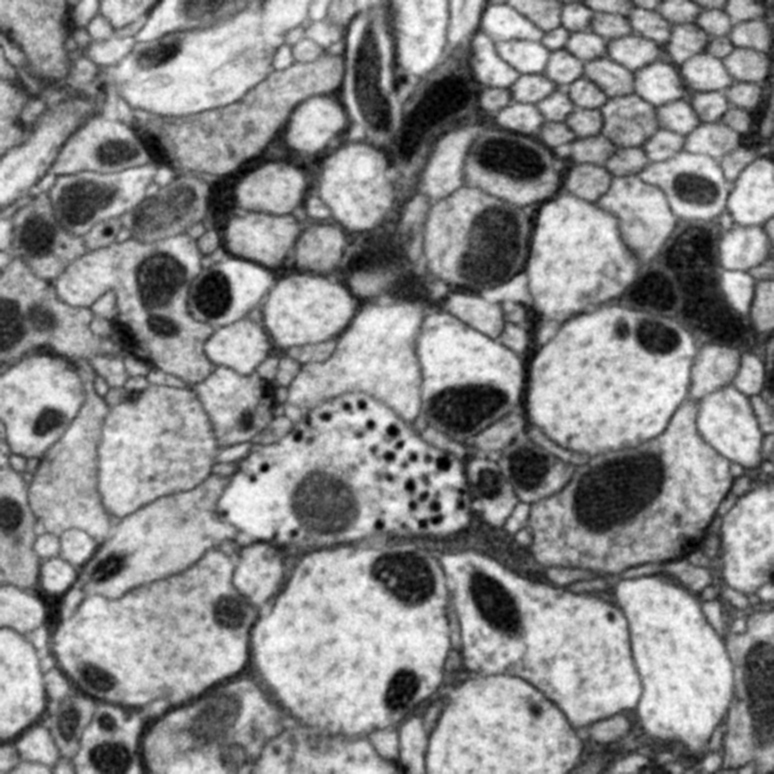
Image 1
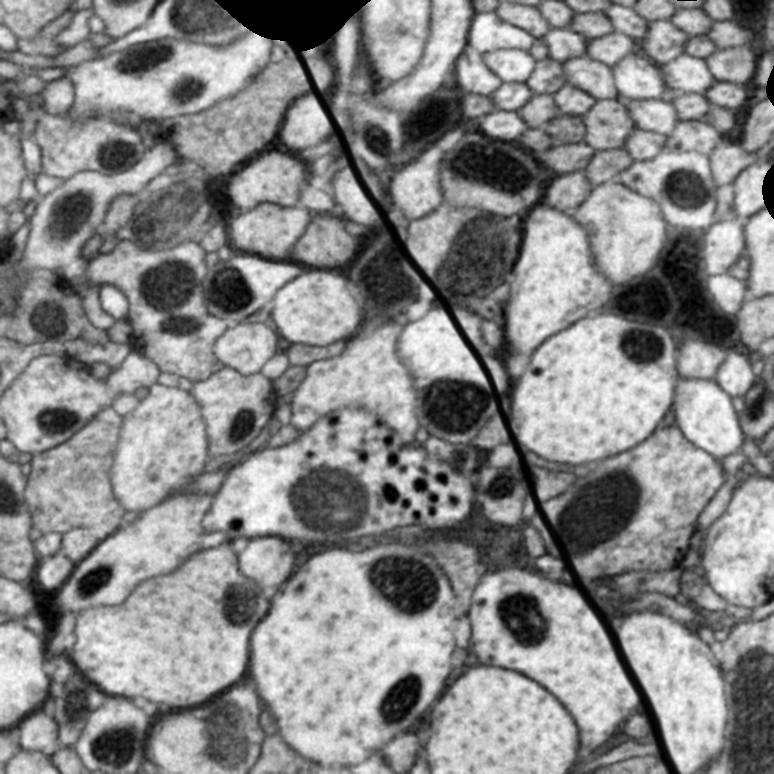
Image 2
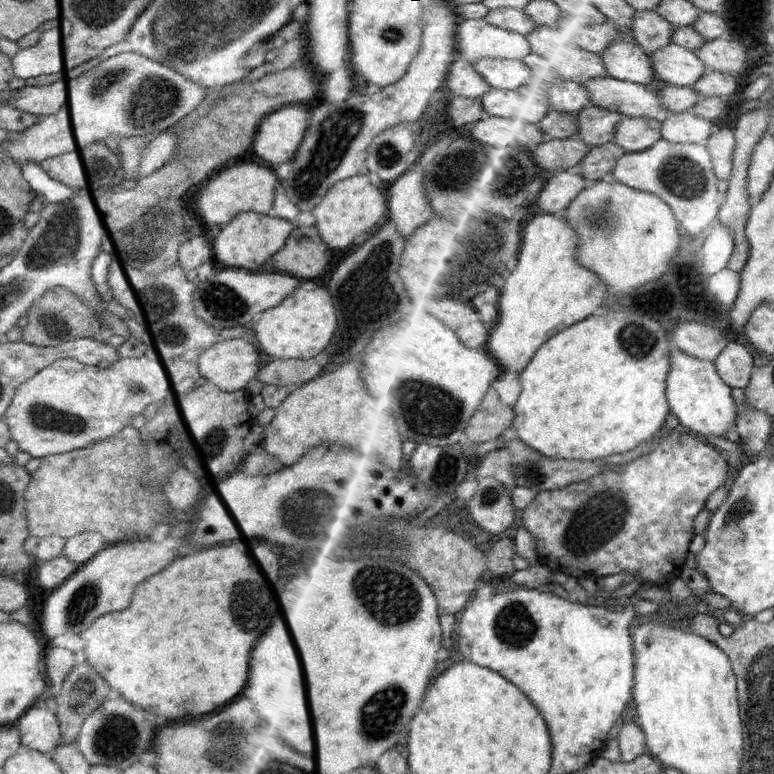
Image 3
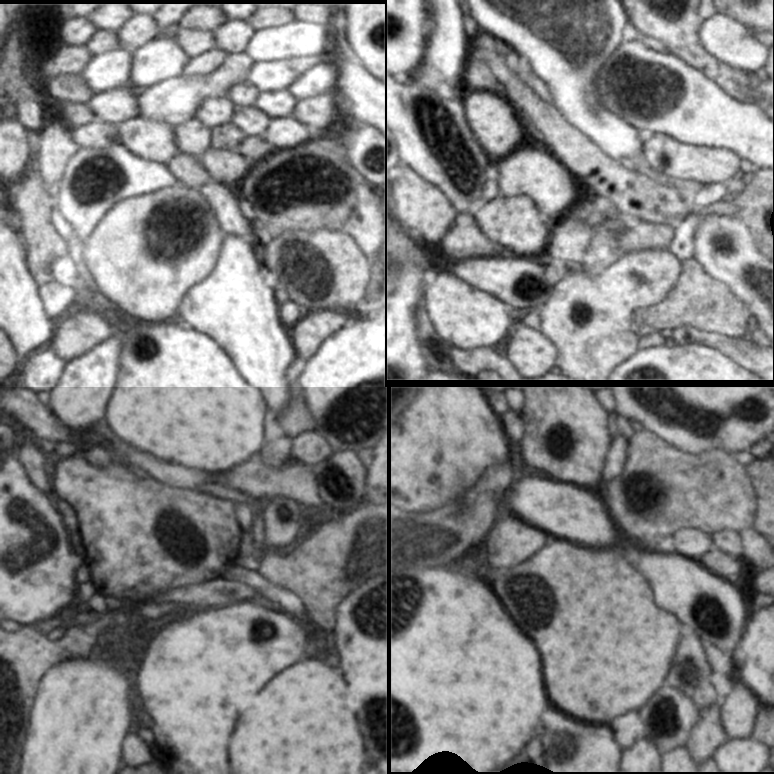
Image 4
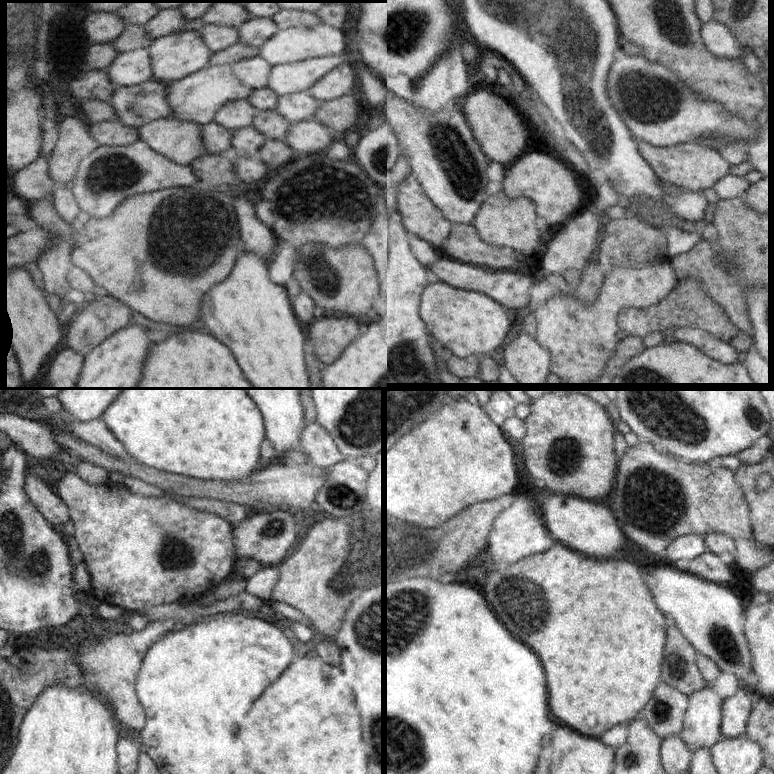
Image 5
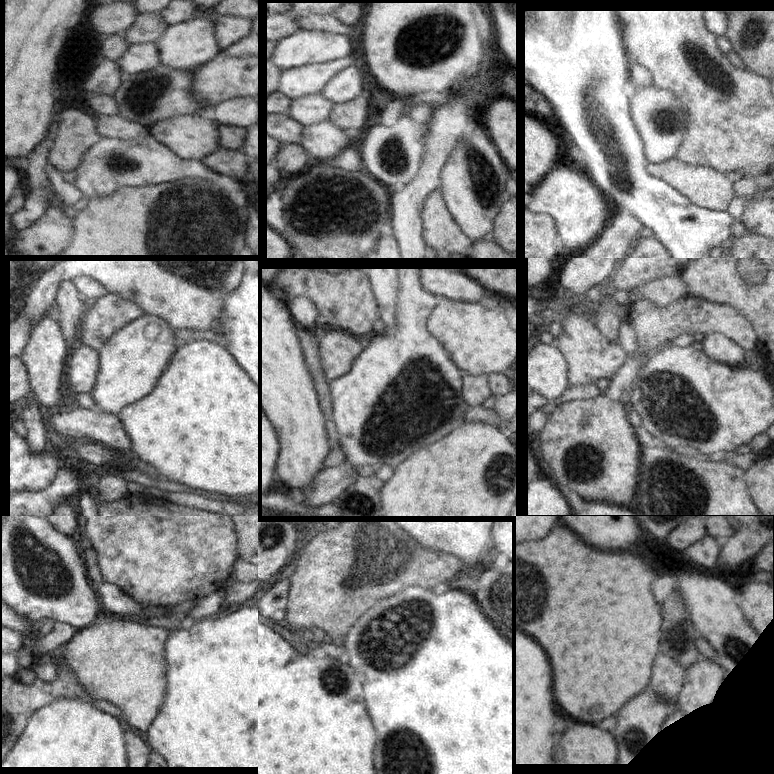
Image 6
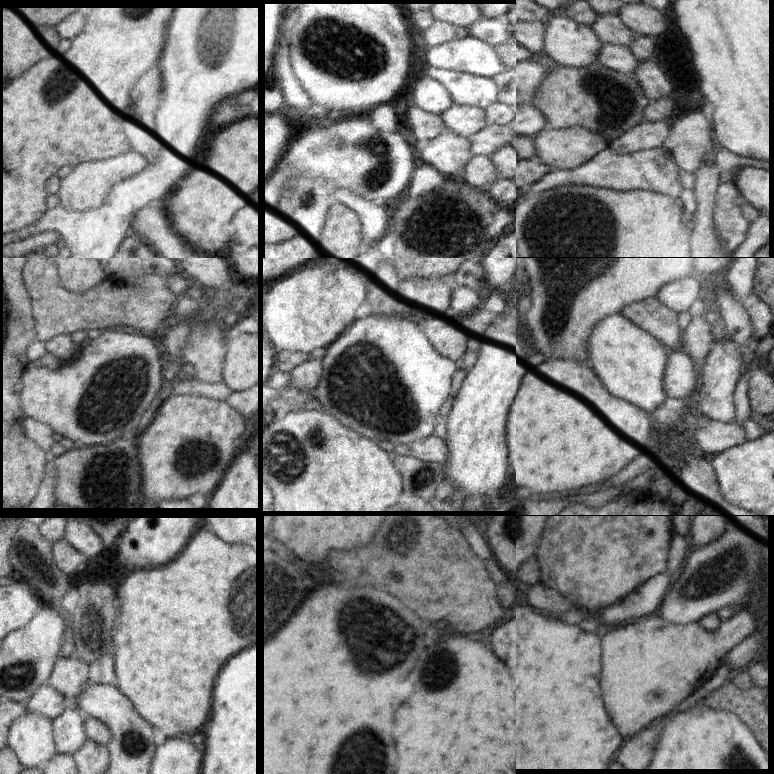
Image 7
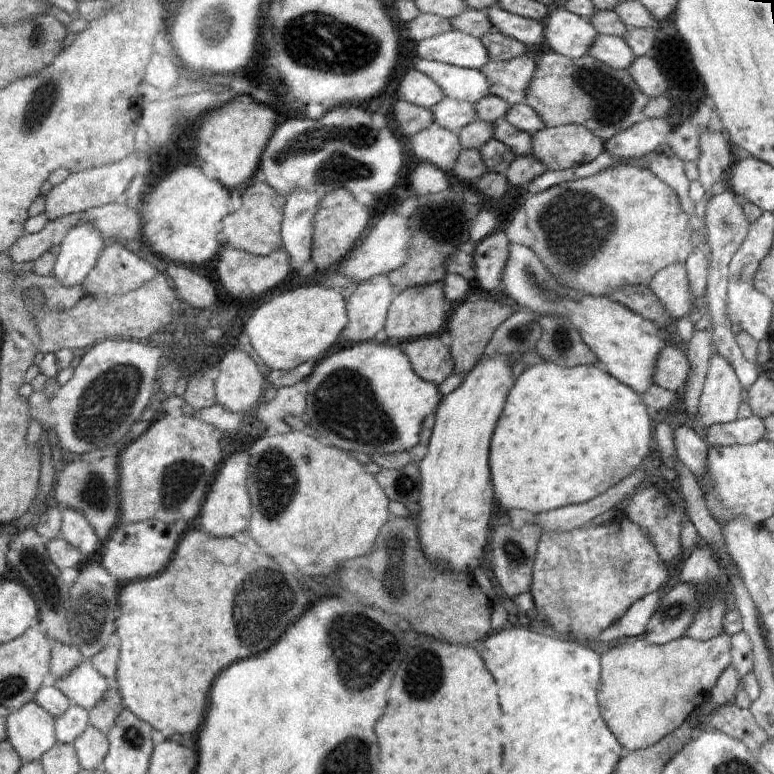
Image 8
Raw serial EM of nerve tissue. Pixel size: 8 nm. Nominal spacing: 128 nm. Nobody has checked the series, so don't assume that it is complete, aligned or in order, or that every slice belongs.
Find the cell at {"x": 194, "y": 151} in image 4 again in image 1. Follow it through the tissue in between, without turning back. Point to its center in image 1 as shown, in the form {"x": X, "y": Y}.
{"x": 628, "y": 121}

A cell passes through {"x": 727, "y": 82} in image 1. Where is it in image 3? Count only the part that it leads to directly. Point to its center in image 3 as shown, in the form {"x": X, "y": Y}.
{"x": 673, "y": 65}

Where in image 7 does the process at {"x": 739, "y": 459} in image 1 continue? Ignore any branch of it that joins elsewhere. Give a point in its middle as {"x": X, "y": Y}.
{"x": 632, "y": 363}

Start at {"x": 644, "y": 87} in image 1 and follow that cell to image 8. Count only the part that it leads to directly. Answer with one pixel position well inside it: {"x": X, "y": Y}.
{"x": 569, "y": 34}

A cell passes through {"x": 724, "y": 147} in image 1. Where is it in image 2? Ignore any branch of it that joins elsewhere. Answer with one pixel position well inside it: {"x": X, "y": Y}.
{"x": 694, "y": 136}

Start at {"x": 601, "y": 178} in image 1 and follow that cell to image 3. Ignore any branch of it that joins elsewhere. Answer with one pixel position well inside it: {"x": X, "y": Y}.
{"x": 557, "y": 196}

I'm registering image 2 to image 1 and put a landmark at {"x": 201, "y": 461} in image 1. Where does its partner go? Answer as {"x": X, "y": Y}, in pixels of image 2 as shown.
{"x": 206, "y": 458}

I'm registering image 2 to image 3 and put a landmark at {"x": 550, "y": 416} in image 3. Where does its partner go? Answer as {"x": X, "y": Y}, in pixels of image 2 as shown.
{"x": 542, "y": 425}

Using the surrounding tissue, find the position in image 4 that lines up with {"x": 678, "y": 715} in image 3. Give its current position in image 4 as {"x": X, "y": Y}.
{"x": 94, "y": 718}

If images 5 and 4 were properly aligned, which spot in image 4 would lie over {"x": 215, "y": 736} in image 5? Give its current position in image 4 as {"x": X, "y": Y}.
{"x": 220, "y": 732}

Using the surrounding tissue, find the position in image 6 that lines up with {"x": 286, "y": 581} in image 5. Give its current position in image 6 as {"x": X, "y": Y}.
{"x": 287, "y": 584}

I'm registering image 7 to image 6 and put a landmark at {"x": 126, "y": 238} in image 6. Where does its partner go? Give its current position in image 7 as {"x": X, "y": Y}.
{"x": 640, "y": 247}

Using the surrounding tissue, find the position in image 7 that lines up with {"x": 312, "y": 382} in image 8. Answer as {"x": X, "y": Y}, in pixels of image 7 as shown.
{"x": 324, "y": 367}

